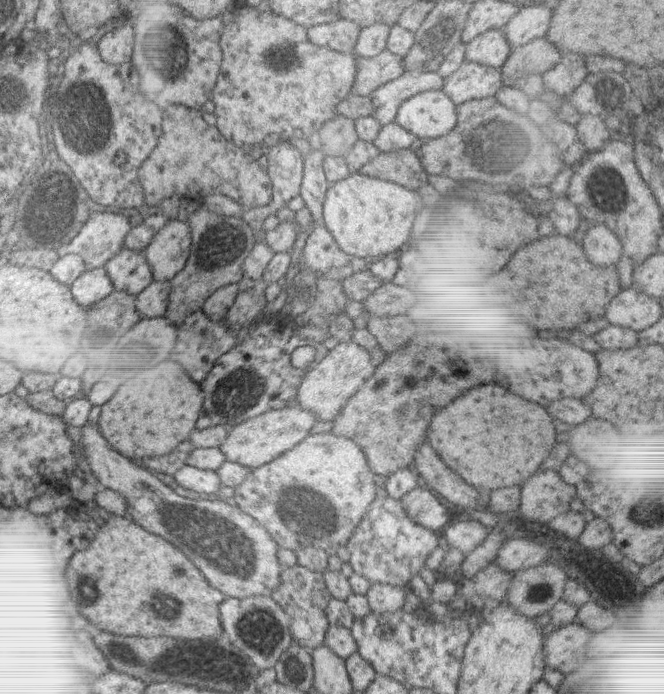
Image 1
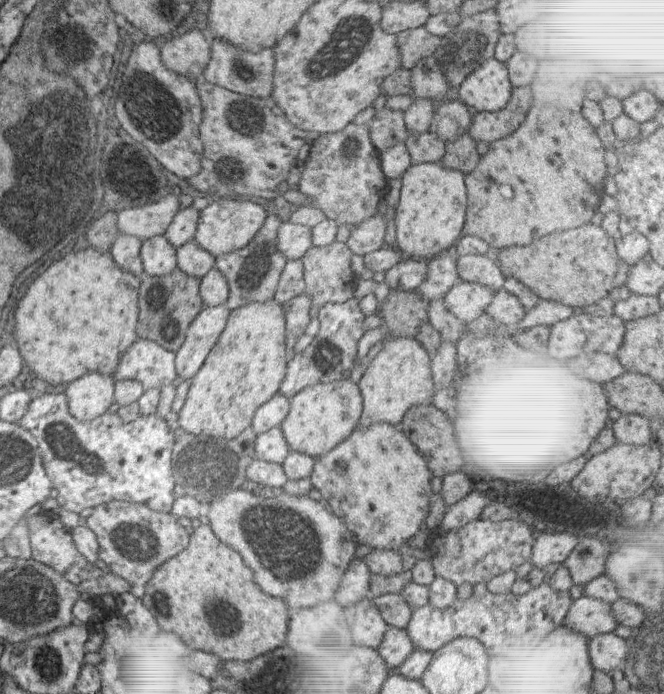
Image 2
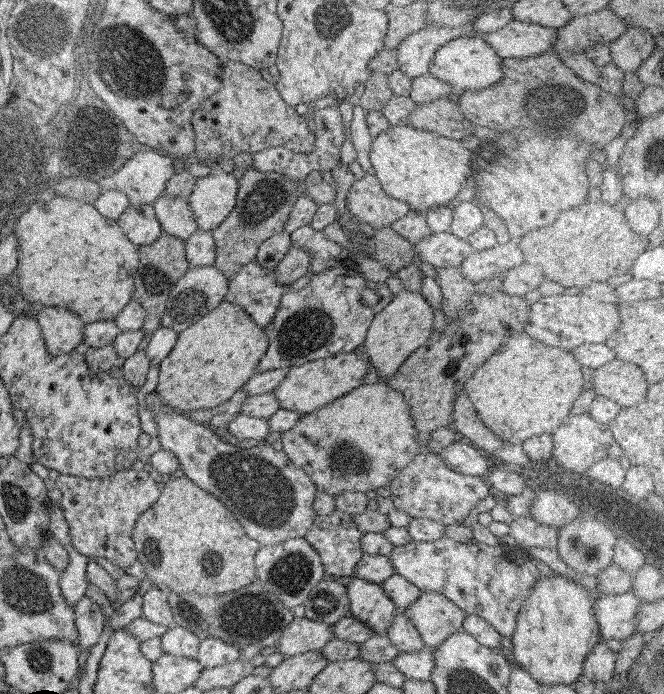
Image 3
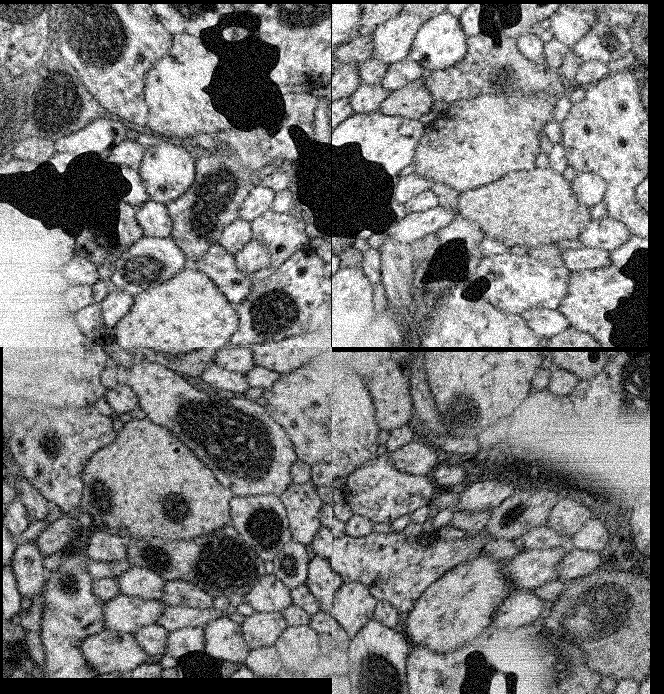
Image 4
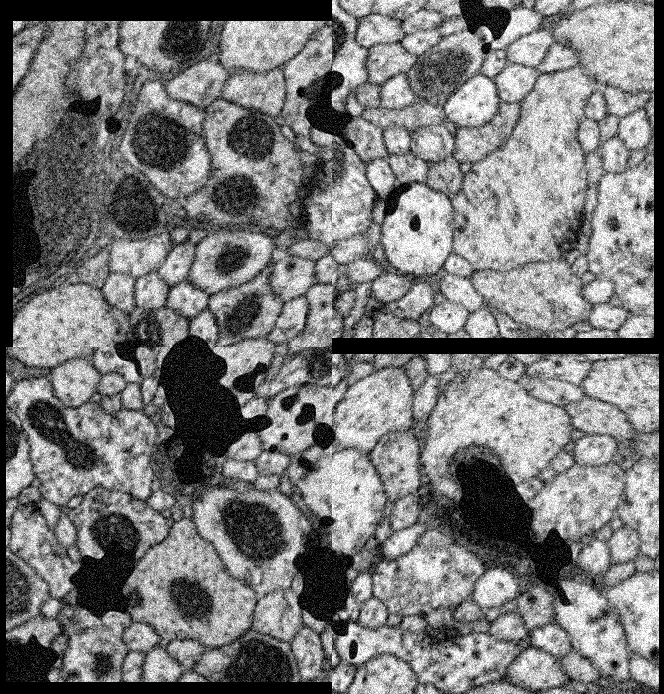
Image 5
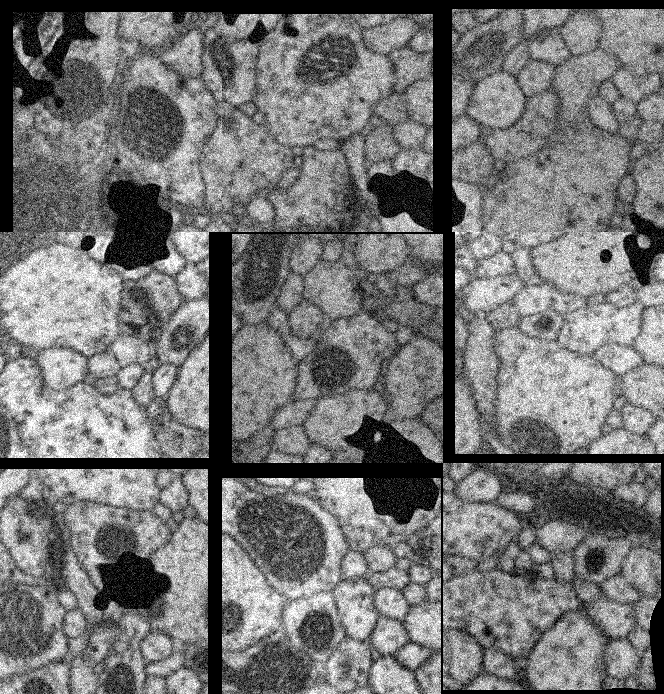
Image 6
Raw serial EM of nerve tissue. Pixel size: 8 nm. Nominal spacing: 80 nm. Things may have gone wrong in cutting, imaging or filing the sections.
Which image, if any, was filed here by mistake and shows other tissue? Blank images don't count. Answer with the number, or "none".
none

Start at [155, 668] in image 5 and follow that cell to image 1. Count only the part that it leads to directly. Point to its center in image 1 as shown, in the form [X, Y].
[113, 686]

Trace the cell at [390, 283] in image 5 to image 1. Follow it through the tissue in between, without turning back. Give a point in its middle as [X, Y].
[391, 301]

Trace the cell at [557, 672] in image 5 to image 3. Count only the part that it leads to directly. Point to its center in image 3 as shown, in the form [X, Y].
[615, 618]

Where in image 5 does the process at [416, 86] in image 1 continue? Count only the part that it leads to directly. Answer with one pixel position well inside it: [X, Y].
[397, 94]

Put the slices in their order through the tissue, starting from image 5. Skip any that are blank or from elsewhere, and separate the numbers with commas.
5, 2, 6, 4, 3, 1

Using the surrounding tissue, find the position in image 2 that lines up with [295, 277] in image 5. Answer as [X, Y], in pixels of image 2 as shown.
[289, 241]

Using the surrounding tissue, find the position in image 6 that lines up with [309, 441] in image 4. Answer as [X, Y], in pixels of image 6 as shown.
[358, 527]

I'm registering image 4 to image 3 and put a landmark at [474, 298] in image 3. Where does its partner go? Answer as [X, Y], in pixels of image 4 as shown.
[412, 256]

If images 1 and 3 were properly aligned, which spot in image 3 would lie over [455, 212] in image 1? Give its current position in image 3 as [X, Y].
[507, 166]

